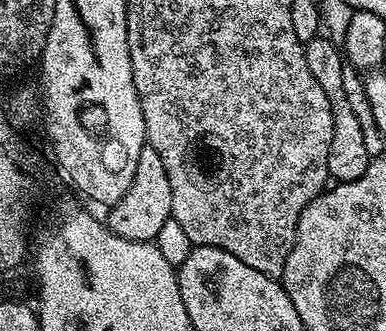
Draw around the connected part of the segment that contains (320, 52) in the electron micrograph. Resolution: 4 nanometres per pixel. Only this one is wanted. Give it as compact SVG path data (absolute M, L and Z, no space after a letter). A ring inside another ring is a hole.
M317 37L304 44L306 53L306 65L310 65L310 73L314 73L314 81L322 85L322 93L332 106L334 117L334 133L330 141L330 153L328 154L328 174L336 183L349 183L358 177L362 177L368 168L370 152L368 143L364 140L364 127L348 100L348 91L344 88L344 71L346 72L346 60L341 48L336 47L325 37Z

